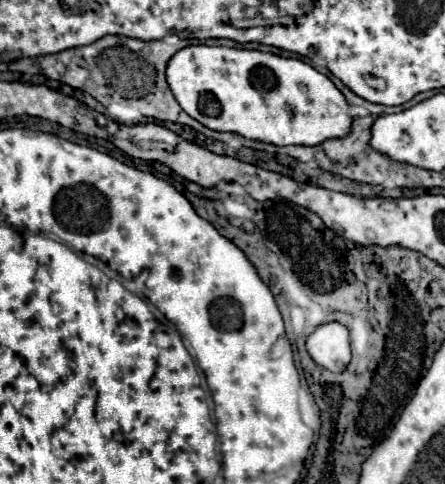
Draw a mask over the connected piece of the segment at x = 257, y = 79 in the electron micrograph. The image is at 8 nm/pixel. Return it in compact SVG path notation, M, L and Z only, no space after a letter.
M190 45L172 55L166 69L166 81L180 107L214 131L230 131L272 145L320 145L326 139L344 137L350 131L350 115L344 95L326 75L300 59L256 49Z

